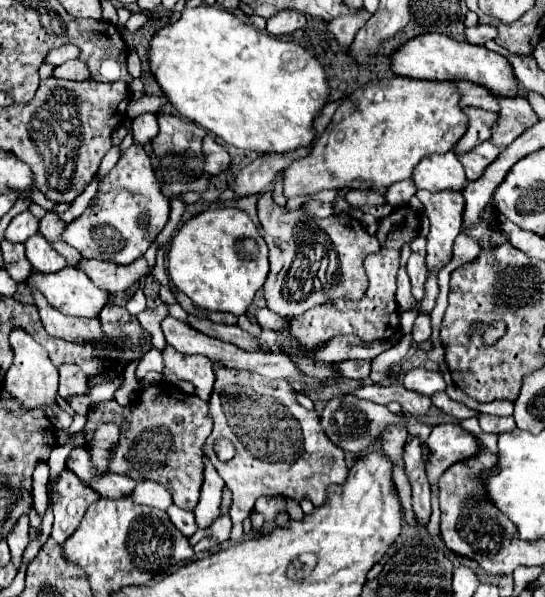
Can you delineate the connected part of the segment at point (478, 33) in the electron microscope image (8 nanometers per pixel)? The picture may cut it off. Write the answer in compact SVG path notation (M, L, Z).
M478 24L472 28L466 28L466 38L470 44L484 44L488 40L494 40L498 34L498 28L494 24Z

